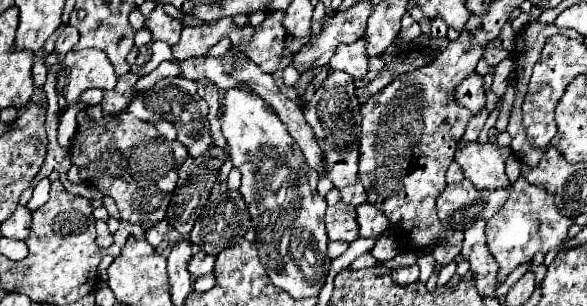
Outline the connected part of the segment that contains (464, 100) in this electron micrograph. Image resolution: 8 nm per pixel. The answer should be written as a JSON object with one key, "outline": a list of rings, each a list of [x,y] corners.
{"outline":[[[472,73],[466,79],[462,79],[462,83],[456,87],[456,101],[458,101],[458,105],[470,109],[474,115],[484,107],[484,103],[486,103],[484,81],[478,73]]]}

